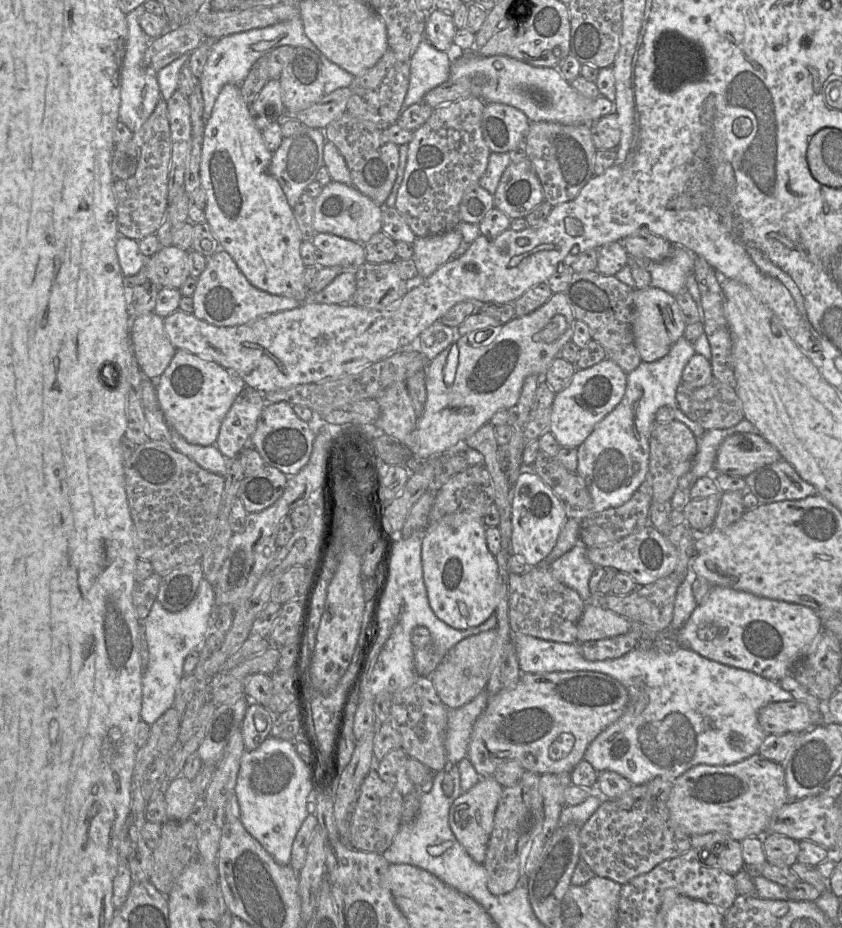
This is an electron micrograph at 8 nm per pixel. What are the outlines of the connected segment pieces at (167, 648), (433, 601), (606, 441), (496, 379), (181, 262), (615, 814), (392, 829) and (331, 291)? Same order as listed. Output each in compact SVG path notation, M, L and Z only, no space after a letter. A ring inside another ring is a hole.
M205 578L201 580L192 602L179 612L169 612L157 600L153 603L148 616L142 621L142 632L148 647L148 662L143 673L142 721L152 725L173 707L177 688L184 676L185 659L205 641L214 608L214 587Z
M457 513L428 524L423 531L421 559L428 602L440 620L463 630L479 626L495 613L498 567L488 549L481 517Z
M705 333L701 334L694 344L685 337L680 338L670 351L657 361L642 361L627 374L626 390L621 402L596 424L592 433L578 446L576 472L584 480L591 495L594 513L623 505L644 482L649 471L650 429L656 421L656 412L662 406L671 407L675 420L686 425L697 438L697 453L692 467L682 477L683 490L688 491L697 479L713 475L717 451L724 439L737 433L759 434L757 428L746 419L730 428L705 431L680 410L676 391L682 381L683 369L695 353L710 361L711 349Z
M559 292L553 293L545 304L532 313L514 317L503 324L495 339L486 346L472 346L460 337L457 328L454 328L453 342L426 366L427 399L424 411L418 418L413 455L421 461L442 455L488 423L497 411L514 410L526 377L545 375L553 360L559 356L562 347L571 341L575 320L567 296Z
M175 245L160 247L145 266L148 279L158 287L179 289L191 276L189 251Z
M655 777L646 785L646 796L640 806L624 810L614 799L603 798L597 810L581 825L580 858L596 876L607 877L623 885L692 847L690 835L674 826L670 819L668 800L673 780Z
M375 769L363 780L351 813L349 845L365 852L382 854L392 844L402 824L404 796L393 786L383 781Z
M345 269L321 291L309 294L305 302L347 304L352 302L355 290L355 270Z

